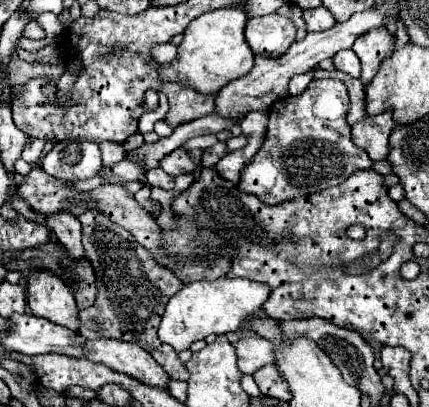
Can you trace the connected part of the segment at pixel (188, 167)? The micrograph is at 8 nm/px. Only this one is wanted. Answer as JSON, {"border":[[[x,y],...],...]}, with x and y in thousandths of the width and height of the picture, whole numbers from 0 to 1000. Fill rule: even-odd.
{"border":[[[413,366],[408,376],[394,376],[385,391],[380,391],[380,405],[375,415],[394,430],[427,430],[427,425],[450,425],[459,410],[473,410],[469,400],[459,405],[441,371],[436,366]]]}

